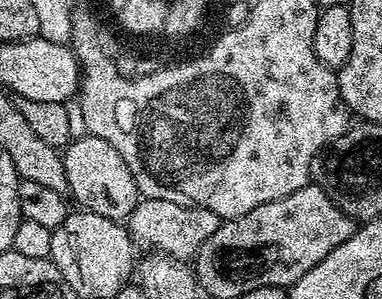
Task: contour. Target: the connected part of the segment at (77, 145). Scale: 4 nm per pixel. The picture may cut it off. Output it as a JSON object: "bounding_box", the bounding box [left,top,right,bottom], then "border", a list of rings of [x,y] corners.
{"bounding_box":[62,134,142,221],"border":[[[87,134],[79,136],[77,135],[62,152],[71,199],[76,199],[80,203],[77,205],[83,211],[102,214],[102,218],[127,221],[128,215],[142,199],[134,182],[134,174],[130,174],[130,166],[122,162],[122,154],[118,154],[118,150],[110,146],[110,142],[102,142],[102,138]]]}

